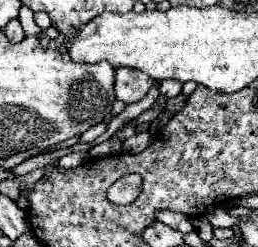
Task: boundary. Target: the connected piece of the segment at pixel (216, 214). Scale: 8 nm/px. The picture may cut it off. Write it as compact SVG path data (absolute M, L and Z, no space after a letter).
M215 207L209 213L205 213L207 221L213 227L235 227L237 225L237 217L231 217L223 207Z

